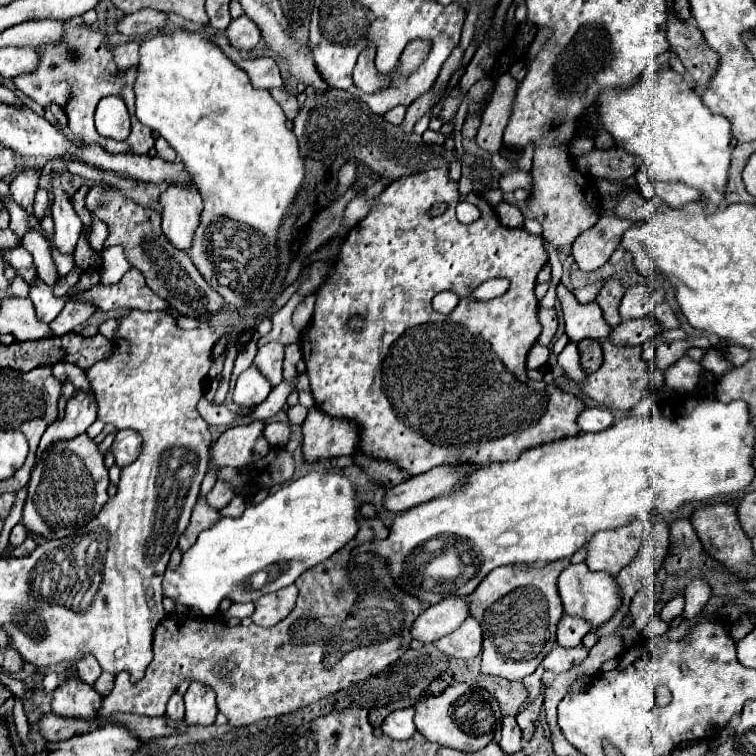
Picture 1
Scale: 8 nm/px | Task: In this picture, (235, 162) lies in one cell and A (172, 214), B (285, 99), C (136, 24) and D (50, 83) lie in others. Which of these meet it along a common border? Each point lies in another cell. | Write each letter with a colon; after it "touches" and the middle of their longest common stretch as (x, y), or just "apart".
A: touches (200, 215)
B: touches (279, 106)
C: touches (154, 32)
D: touches (134, 106)

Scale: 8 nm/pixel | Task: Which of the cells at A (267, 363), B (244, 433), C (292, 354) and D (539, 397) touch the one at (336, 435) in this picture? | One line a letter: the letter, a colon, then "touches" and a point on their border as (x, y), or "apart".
A: apart
B: apart
C: apart
D: touches (343, 418)

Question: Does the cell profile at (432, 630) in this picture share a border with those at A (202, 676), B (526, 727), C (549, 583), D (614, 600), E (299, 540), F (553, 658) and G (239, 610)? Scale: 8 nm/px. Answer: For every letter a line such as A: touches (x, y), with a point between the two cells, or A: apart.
A: touches (415, 620)
B: apart
C: touches (467, 605)
D: apart
E: apart
F: apart
G: apart

